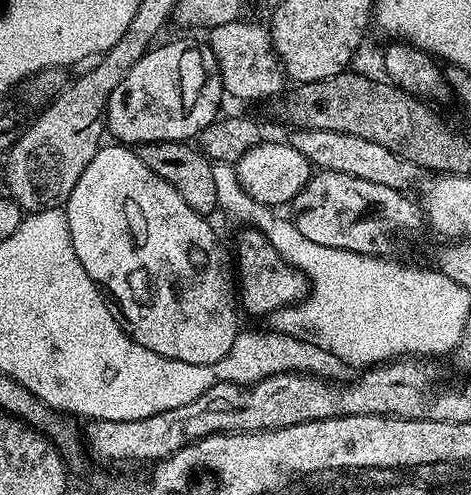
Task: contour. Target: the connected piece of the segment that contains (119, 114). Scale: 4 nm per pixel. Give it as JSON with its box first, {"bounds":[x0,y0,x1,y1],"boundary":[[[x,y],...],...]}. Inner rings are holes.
{"bounds":[106,39,226,145],"boundary":[[[176,39],[173,43],[161,42],[153,46],[140,60],[118,81],[114,93],[110,93],[110,101],[106,108],[106,131],[113,135],[120,145],[139,145],[154,141],[174,141],[182,143],[192,141],[199,136],[221,114],[220,102],[226,99],[224,82],[218,69],[218,61],[212,50],[203,42],[187,43],[184,39]]]}

